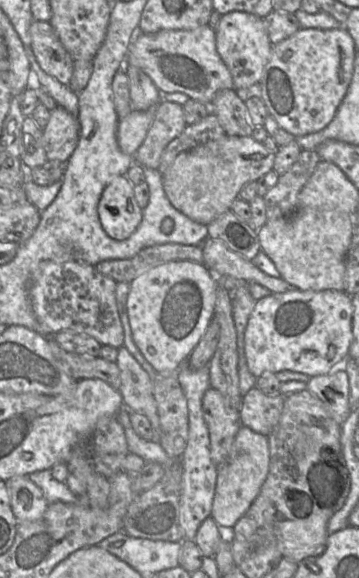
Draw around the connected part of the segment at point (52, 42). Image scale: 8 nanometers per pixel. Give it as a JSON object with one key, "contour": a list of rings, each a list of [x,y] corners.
{"contour":[[[34,20],[29,28],[31,47],[41,69],[64,85],[70,84],[74,64],[50,22]]]}

